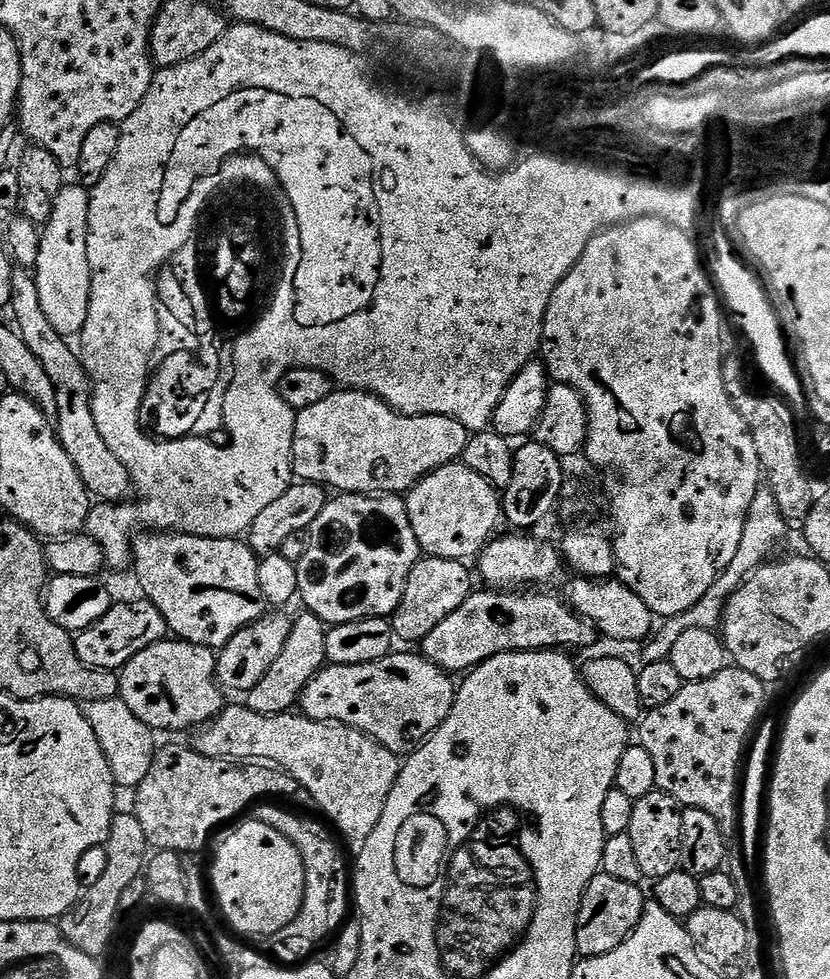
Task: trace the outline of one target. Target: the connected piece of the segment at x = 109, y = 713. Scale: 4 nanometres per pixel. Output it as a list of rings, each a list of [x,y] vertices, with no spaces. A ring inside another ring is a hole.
[[[119,698],[83,702],[82,711],[86,722],[90,722],[90,730],[94,730],[94,738],[98,738],[98,746],[102,746],[102,754],[110,766],[112,781],[117,789],[135,790],[142,778],[150,774],[150,766],[158,751],[153,729],[148,728],[146,722],[142,722],[142,718],[138,718],[138,714],[134,714],[134,710],[130,710],[130,706],[126,706],[126,702]]]

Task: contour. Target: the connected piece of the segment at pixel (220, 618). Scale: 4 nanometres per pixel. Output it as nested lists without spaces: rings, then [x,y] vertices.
[[[140,530],[132,537],[132,564],[134,569],[136,568],[136,580],[140,583],[141,590],[144,591],[141,592],[143,599],[150,601],[154,606],[158,606],[158,611],[162,614],[162,618],[166,618],[169,633],[175,639],[184,640],[187,644],[197,644],[203,648],[211,648],[213,650],[222,649],[226,646],[226,642],[230,642],[230,638],[234,638],[234,634],[238,634],[238,630],[250,626],[255,620],[266,615],[262,586],[258,582],[260,560],[243,539],[216,539],[214,537],[191,536],[184,532]]]

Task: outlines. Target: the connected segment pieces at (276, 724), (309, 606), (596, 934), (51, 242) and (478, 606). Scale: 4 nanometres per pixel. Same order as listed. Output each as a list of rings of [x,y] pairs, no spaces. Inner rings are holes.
[[[243,703],[225,707],[207,724],[191,733],[190,746],[198,754],[215,760],[233,762],[267,762],[279,771],[288,773],[296,779],[297,785],[312,795],[312,800],[336,823],[336,828],[353,846],[364,843],[366,838],[378,826],[378,818],[382,818],[382,810],[386,806],[386,798],[390,798],[390,790],[398,778],[402,767],[399,755],[377,740],[372,740],[365,732],[357,728],[347,728],[344,724],[334,724],[326,720],[311,720],[303,714],[283,712],[277,716],[258,714]]]
[[[336,494],[328,501],[328,505],[322,510],[322,514],[318,514],[318,518],[314,518],[314,522],[306,530],[306,543],[304,545],[304,553],[302,558],[296,564],[298,570],[298,600],[299,603],[304,603],[303,607],[309,612],[313,612],[317,618],[321,620],[326,626],[335,626],[338,624],[345,624],[346,622],[358,622],[359,620],[371,620],[373,618],[388,618],[395,612],[398,602],[402,602],[402,594],[406,590],[406,578],[410,578],[410,570],[414,570],[416,563],[422,558],[420,551],[420,543],[418,538],[414,538],[414,526],[410,526],[410,518],[408,517],[407,503],[399,495],[396,494]]]
[[[597,874],[589,882],[580,903],[580,912],[576,915],[576,951],[581,957],[601,956],[610,954],[632,931],[644,913],[646,897],[640,893],[640,884],[621,882],[619,878],[610,878]]]
[[[65,183],[58,198],[54,200],[54,214],[50,214],[50,222],[43,225],[40,237],[40,253],[34,269],[38,298],[42,302],[42,310],[50,326],[58,330],[65,338],[79,337],[80,331],[86,326],[86,314],[90,310],[90,286],[92,285],[92,271],[90,258],[86,254],[86,238],[88,237],[88,223],[90,222],[90,192],[80,184]]]
[[[484,590],[473,591],[472,595],[450,614],[422,641],[422,655],[431,664],[436,664],[449,674],[467,673],[484,661],[507,652],[543,652],[545,650],[572,650],[568,648],[592,648],[598,641],[596,627],[573,610],[571,604],[560,600],[548,590]]]

